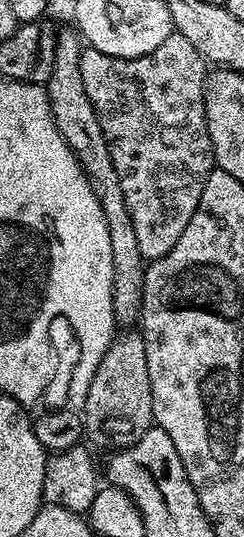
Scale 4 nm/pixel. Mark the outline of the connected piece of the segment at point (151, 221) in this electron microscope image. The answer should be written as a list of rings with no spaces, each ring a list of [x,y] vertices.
[[[172,32],[159,47],[154,47],[150,55],[141,57],[115,57],[91,47],[81,48],[80,66],[82,67],[82,84],[86,86],[86,95],[90,95],[90,103],[94,103],[94,111],[98,115],[98,123],[102,127],[102,135],[110,147],[110,159],[114,159],[114,171],[118,171],[118,179],[122,187],[122,195],[126,203],[126,211],[130,211],[130,223],[134,223],[134,235],[138,235],[138,251],[142,251],[145,262],[157,261],[174,243],[178,243],[182,231],[186,231],[186,223],[194,219],[194,211],[198,211],[198,199],[202,199],[202,187],[214,168],[212,156],[212,140],[206,127],[206,107],[204,106],[204,86],[208,83],[209,66],[198,50],[186,40],[186,35]]]

